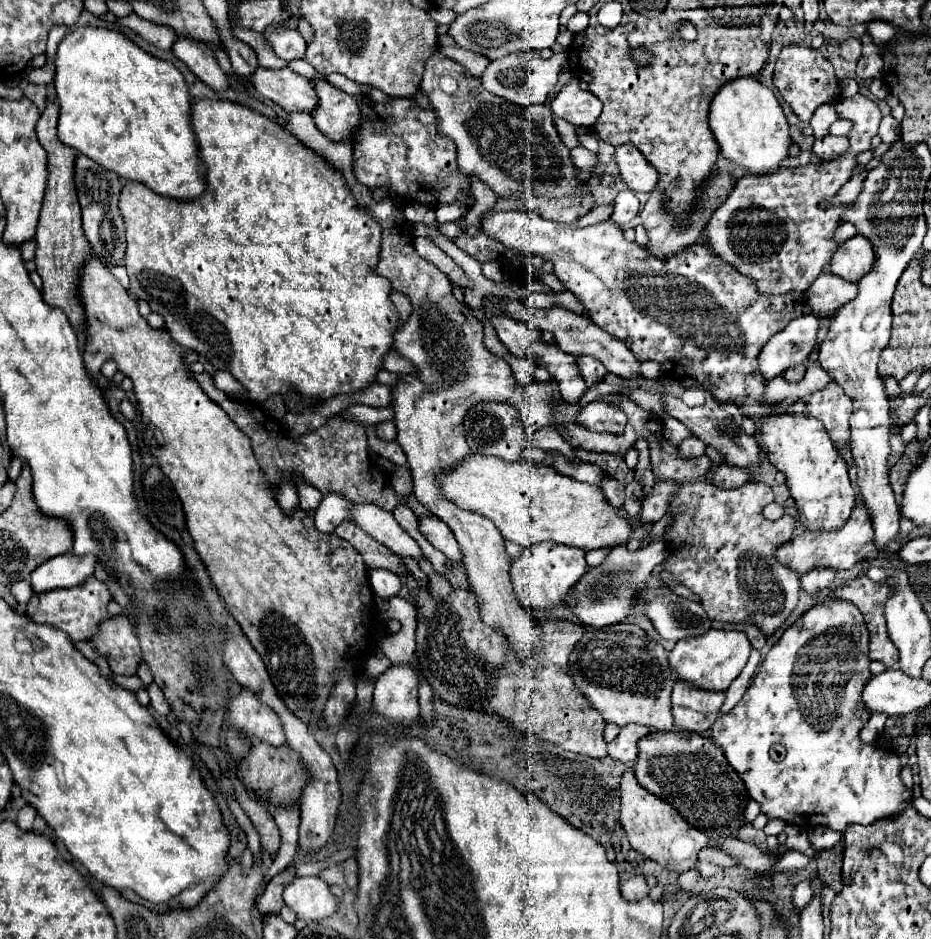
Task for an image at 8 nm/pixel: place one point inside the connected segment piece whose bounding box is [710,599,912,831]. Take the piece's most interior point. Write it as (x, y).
(806, 695)

